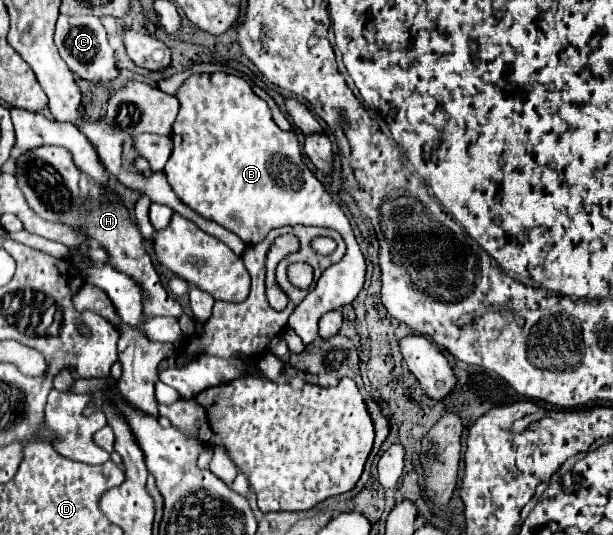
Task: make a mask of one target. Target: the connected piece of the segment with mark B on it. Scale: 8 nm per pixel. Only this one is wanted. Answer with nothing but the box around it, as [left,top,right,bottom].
[163,72,365,344]

